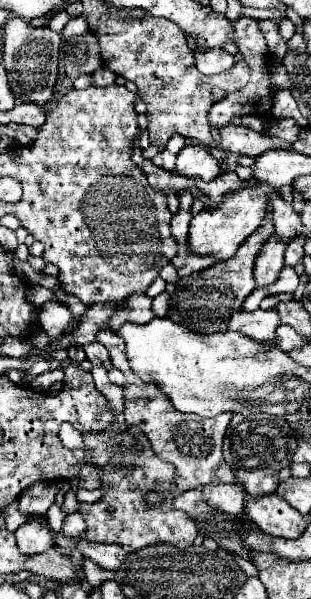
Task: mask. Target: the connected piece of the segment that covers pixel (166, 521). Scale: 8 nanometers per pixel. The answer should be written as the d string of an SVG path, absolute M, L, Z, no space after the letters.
M109 425L103 433L95 433L95 437L83 437L83 441L87 453L93 457L101 473L103 485L109 485L109 489L103 491L101 501L79 505L79 513L87 523L87 541L117 543L127 553L153 543L173 543L179 549L193 544L198 534L197 525L187 513L173 509L171 501L175 497L161 493L163 503L159 507L147 507L143 501L143 497L151 493L153 481L169 481L175 475L175 469L155 455L151 443L143 437L143 433L139 433L139 429L125 427L121 431L119 427Z

